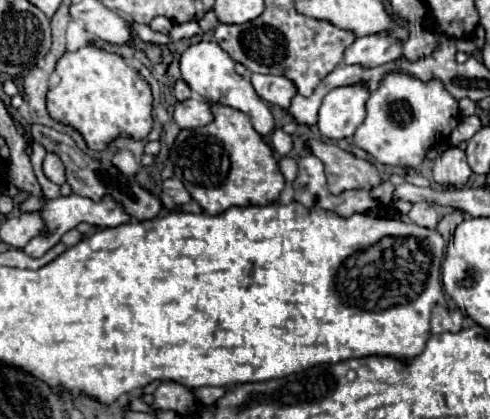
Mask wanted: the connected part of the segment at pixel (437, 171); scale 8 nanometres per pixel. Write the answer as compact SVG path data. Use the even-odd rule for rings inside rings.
M450 146L442 154L434 158L434 180L438 184L452 184L452 186L462 186L468 182L472 170L466 162L466 152L460 150L458 146Z

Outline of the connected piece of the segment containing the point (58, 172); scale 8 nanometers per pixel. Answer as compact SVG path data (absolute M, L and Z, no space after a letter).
M46 154L42 168L44 168L44 176L46 176L48 180L52 180L54 184L60 186L60 184L66 182L66 176L64 176L64 164L60 164L60 158L58 158L56 154Z

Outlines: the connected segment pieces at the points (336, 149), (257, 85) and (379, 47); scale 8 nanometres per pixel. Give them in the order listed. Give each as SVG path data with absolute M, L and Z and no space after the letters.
M308 140L308 150L312 156L320 158L326 172L328 190L340 194L350 188L372 188L380 184L380 174L368 160L356 158L354 154L342 150L338 144L328 144L322 140Z
M252 74L250 82L262 100L281 108L288 108L292 98L297 94L296 86L284 76Z
M378 32L372 36L356 38L352 46L344 52L346 64L360 64L360 66L380 66L392 62L402 56L404 42L394 38L390 32Z

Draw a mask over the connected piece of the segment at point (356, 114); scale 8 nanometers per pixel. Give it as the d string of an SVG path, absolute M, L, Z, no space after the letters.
M344 86L328 92L318 112L320 134L332 140L352 136L366 116L368 96L370 92L366 86Z

